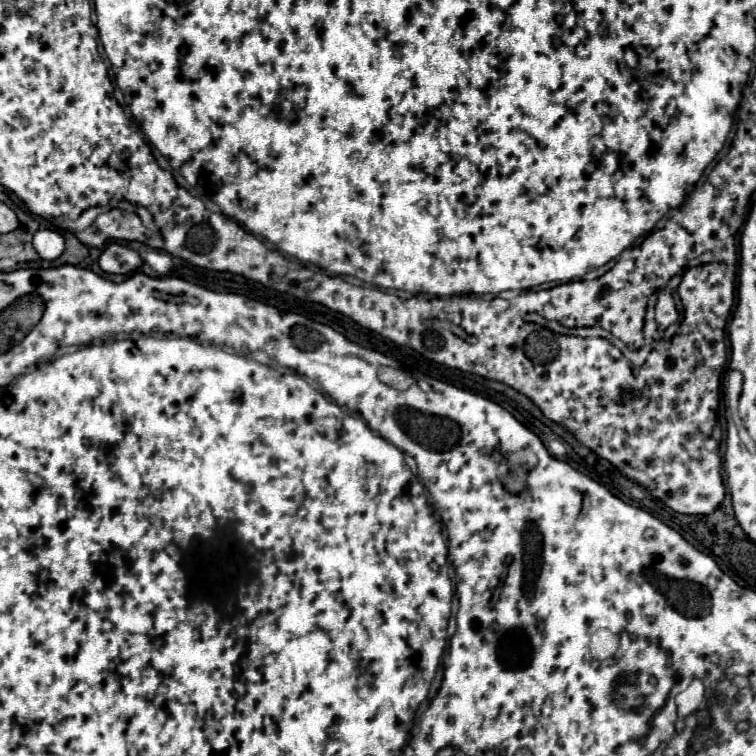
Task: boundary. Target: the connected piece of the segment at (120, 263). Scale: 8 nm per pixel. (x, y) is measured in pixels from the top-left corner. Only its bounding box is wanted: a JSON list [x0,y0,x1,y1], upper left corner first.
[98,243,142,275]

